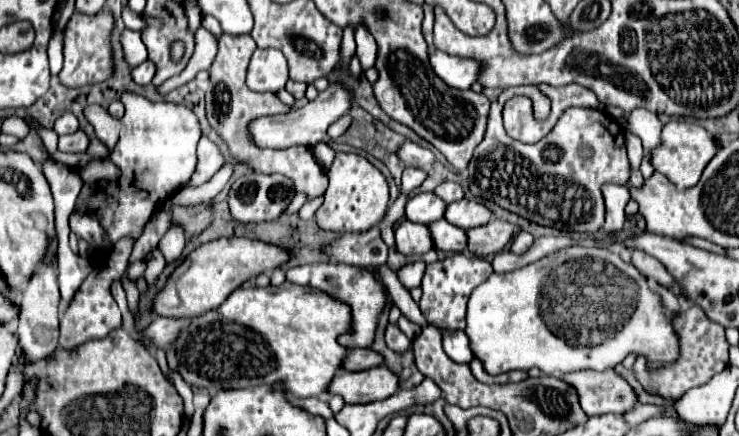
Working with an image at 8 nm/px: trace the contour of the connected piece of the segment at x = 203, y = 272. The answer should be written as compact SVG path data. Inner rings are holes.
M221 237L217 241L203 243L191 251L191 255L187 255L185 261L167 277L151 305L151 313L173 319L199 317L203 311L217 309L243 281L257 277L267 269L275 269L285 261L287 253L283 249L245 237Z

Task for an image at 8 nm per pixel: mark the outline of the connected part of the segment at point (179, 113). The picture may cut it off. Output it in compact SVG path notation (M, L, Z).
M123 91L121 103L125 105L121 137L111 153L111 161L123 173L119 179L121 193L117 201L107 197L107 209L101 213L101 225L113 243L123 235L137 239L149 217L155 213L157 203L183 189L183 185L189 185L197 167L195 147L201 139L199 121L185 105L165 101L155 103L133 91Z

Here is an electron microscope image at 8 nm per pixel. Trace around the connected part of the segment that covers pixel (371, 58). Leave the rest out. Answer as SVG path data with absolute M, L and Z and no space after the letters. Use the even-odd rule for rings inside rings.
M357 29L355 30L355 42L356 42L356 54L361 61L361 67L363 69L369 69L373 67L375 63L375 55L377 55L377 43L375 39L367 33L367 29Z

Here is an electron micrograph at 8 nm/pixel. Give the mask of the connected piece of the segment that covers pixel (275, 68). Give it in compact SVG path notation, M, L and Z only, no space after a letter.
M257 49L251 57L247 71L247 85L253 91L271 91L277 93L285 87L287 61L277 49Z

